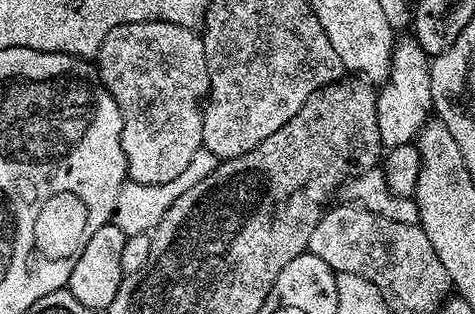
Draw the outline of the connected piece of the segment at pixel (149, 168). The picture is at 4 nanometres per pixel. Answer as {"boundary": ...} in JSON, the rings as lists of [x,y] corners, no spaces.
{"boundary":[[[161,20],[123,24],[102,42],[98,53],[100,81],[116,98],[122,114],[122,150],[128,163],[128,179],[139,184],[170,182],[190,166],[190,158],[202,151],[204,106],[208,98],[208,59],[199,31]]]}

